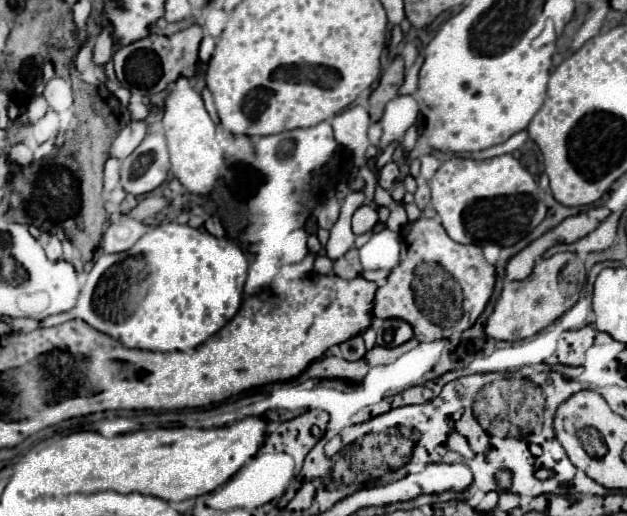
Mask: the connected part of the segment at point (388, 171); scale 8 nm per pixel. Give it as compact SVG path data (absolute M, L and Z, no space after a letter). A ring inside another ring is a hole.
M395 162L385 164L385 166L379 170L379 176L377 176L379 186L381 186L381 188L385 188L385 190L389 190L389 188L393 186L393 182L395 182L395 178L397 178L397 176L399 176L399 166L397 166Z

